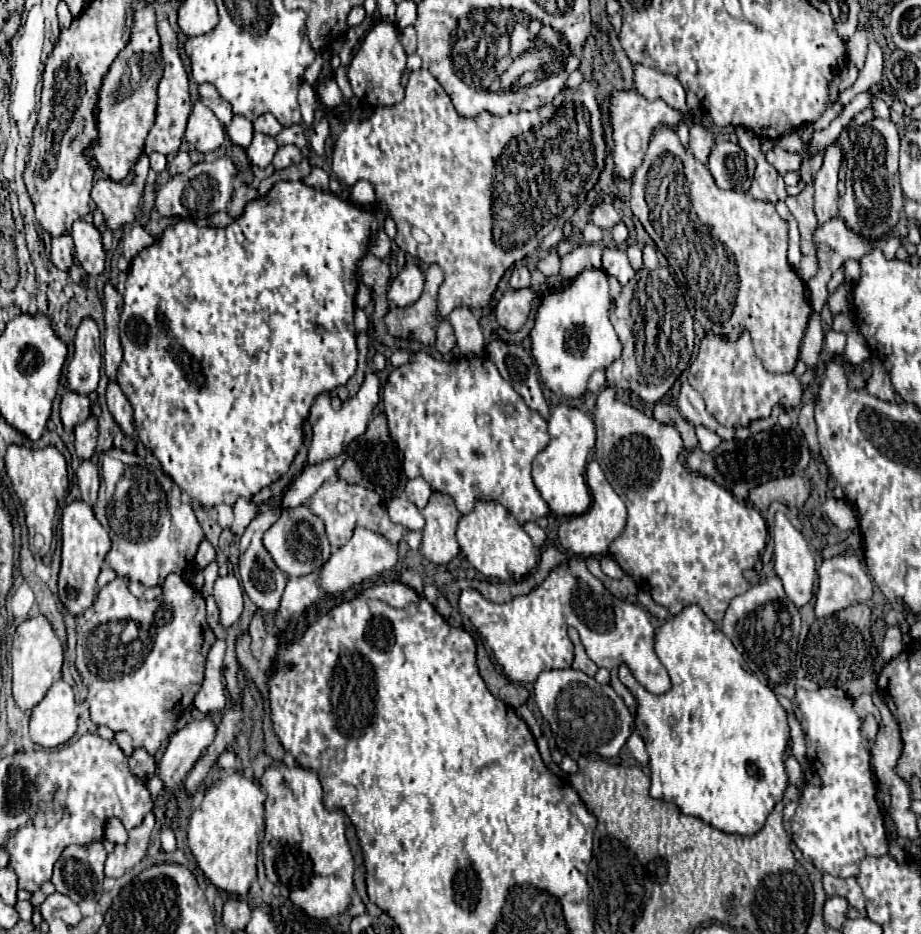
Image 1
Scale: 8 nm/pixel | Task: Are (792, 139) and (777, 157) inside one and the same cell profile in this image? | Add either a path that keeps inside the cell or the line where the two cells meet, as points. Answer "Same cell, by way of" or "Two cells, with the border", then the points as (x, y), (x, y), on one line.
Two cells, with the border (777, 141), (780, 144), (780, 147), (783, 147), (786, 151), (789, 151), (790, 153), (797, 153), (798, 155), (801, 155), (803, 160)

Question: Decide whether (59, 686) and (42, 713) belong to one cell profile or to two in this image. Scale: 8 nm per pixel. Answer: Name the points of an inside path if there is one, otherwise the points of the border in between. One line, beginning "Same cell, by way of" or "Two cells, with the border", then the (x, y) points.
Same cell, by way of (55, 700)

